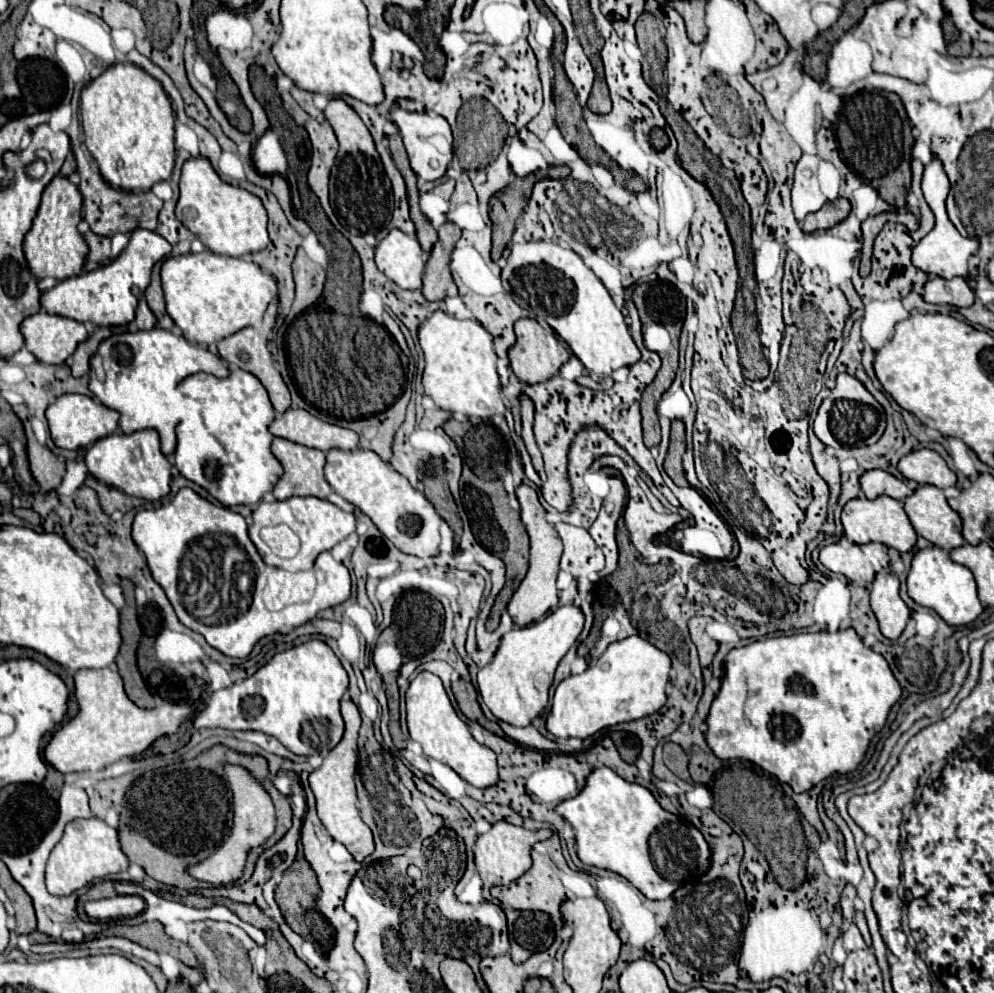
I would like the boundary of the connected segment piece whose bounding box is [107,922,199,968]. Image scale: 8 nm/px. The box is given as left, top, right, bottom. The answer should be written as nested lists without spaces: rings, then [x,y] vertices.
[[[143,922],[137,926],[111,926],[107,928],[107,936],[123,936],[129,938],[131,942],[151,948],[155,952],[165,952],[171,954],[173,958],[197,968],[199,960],[195,958],[195,954],[191,952],[191,948],[183,942],[177,942],[173,938],[169,938],[163,932],[163,926],[159,922]]]

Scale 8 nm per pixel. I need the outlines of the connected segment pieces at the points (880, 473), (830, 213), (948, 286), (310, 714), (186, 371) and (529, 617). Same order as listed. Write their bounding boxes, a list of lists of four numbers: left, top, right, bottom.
[[859,470,913,500],[803,198,851,232],[923,276,975,306],[193,640,349,756],[89,328,229,456],[507,486,563,626]]

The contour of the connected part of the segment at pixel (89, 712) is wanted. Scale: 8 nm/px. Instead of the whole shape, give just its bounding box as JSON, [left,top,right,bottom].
[45,668,201,774]

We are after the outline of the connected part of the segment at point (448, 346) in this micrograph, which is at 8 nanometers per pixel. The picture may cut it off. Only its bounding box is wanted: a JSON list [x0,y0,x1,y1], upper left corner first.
[419,310,503,416]

